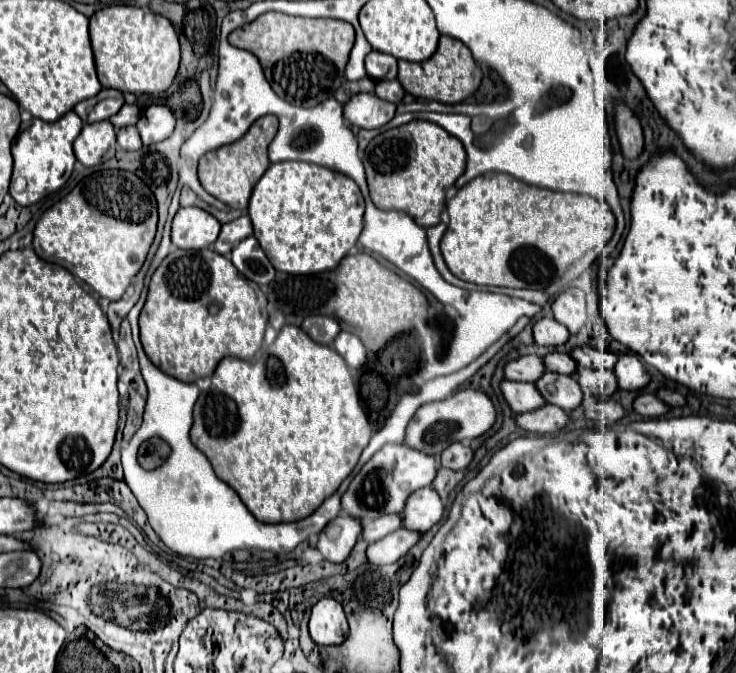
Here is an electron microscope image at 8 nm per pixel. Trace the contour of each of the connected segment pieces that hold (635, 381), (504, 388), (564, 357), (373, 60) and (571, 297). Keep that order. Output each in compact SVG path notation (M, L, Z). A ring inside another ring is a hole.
M628 353L618 355L618 361L614 365L614 375L618 379L618 387L628 391L642 389L648 383L648 373L644 365L638 361L638 357Z
M504 379L500 383L500 391L514 413L526 413L544 405L544 399L534 383L514 383Z
M548 353L544 357L544 365L548 371L554 371L554 373L564 373L564 375L572 375L576 371L576 363L574 359L568 355L568 353Z
M372 51L366 57L366 73L374 81L396 79L396 59L390 57L390 55L386 55L386 53Z
M570 287L562 291L552 301L554 319L568 327L570 333L578 333L578 329L586 323L586 295L584 291Z

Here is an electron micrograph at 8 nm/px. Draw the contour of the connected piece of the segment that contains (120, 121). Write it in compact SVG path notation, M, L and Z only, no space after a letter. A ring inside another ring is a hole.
M124 105L116 115L112 115L112 125L118 131L126 125L136 125L138 117L140 117L140 109L136 105Z

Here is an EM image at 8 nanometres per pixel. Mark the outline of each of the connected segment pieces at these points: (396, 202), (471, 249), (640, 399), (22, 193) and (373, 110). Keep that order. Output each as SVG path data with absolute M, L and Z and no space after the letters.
M412 121L374 137L364 149L364 169L372 203L380 209L408 213L420 227L440 223L446 191L464 173L466 153L462 143L430 121Z
M486 173L472 179L446 201L446 211L450 223L440 241L440 249L448 269L462 281L488 287L546 289L554 277L564 275L570 263L600 245L604 247L612 237L612 225L606 221L604 209L596 199L588 195L546 191L504 173Z
M640 393L634 399L634 411L644 417L660 417L668 411L668 407L652 393Z
M68 111L62 119L46 123L42 119L32 119L30 127L24 129L12 143L13 171L10 182L10 195L20 205L32 205L46 197L48 193L60 189L72 175L74 151L72 143L78 137L82 127L80 117L74 111Z
M374 93L352 95L344 105L344 119L360 129L378 129L396 113L396 105L378 99Z

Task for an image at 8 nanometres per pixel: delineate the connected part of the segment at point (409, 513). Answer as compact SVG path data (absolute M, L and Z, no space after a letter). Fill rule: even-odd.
M432 487L418 489L416 493L412 493L412 497L408 497L406 507L400 515L402 527L412 529L416 533L424 533L442 519L442 511L444 503Z

